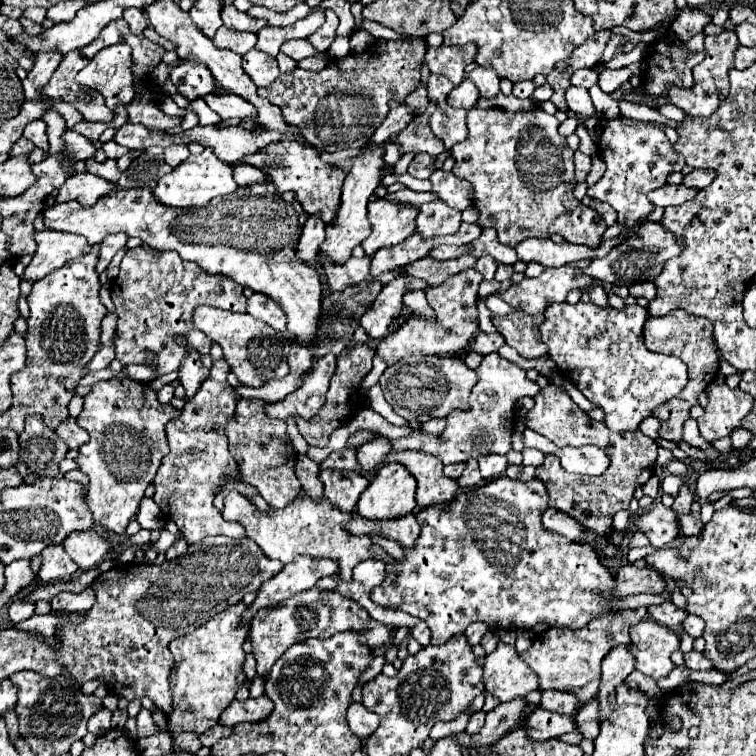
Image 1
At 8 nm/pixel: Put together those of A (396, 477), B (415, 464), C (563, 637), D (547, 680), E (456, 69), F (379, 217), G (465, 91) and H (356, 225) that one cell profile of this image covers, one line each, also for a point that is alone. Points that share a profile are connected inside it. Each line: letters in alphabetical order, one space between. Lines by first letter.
A
B
C D
E
F
G
H

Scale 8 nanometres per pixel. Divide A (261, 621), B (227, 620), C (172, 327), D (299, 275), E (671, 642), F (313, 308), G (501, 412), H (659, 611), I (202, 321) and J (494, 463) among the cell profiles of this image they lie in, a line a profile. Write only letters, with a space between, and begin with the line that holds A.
A
B
C
D F
E
G
H
I
J

